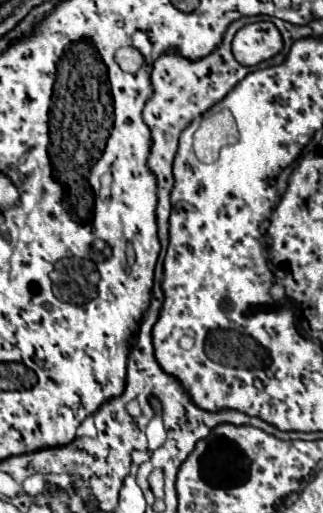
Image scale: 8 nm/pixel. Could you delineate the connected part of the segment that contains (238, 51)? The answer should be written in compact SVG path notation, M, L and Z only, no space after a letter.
M250 23L232 41L232 53L242 65L256 65L282 49L278 29L272 23Z

